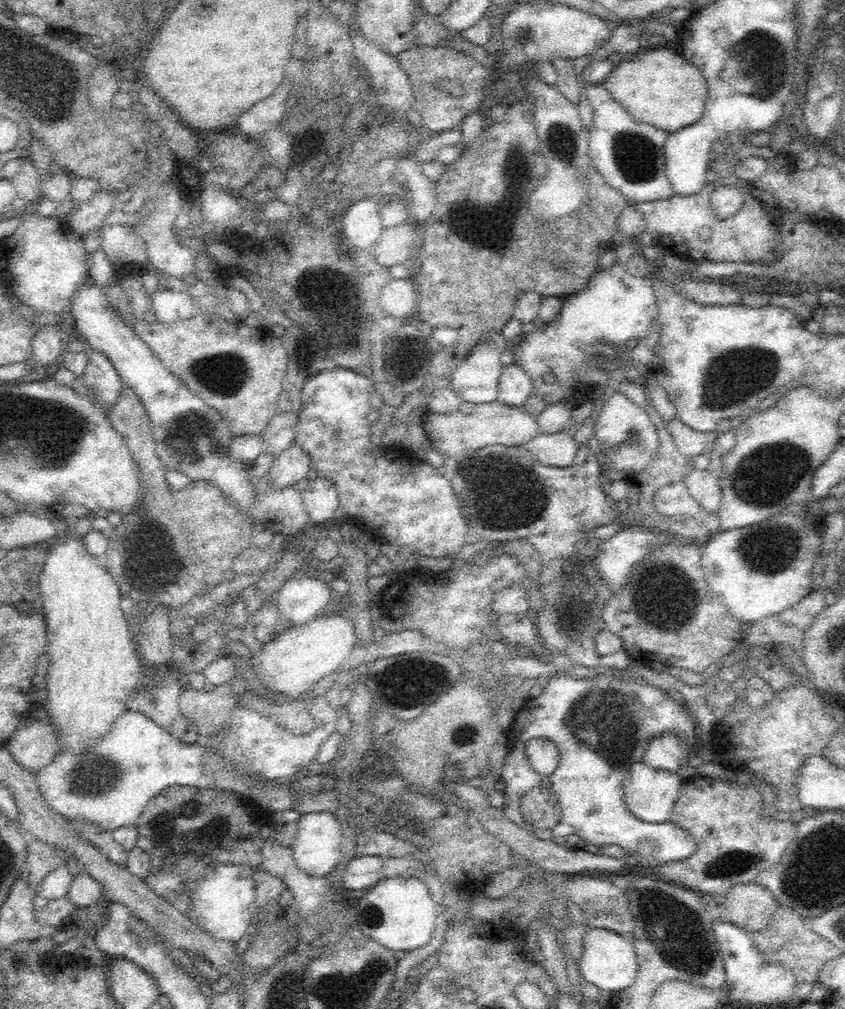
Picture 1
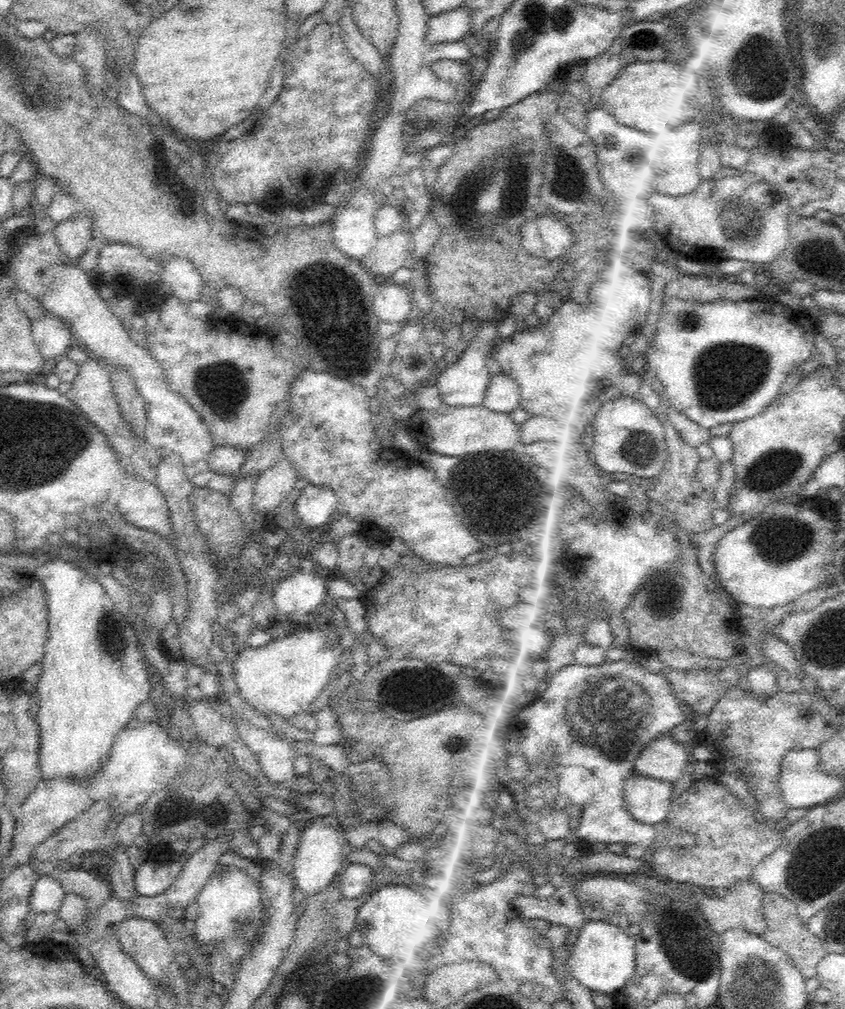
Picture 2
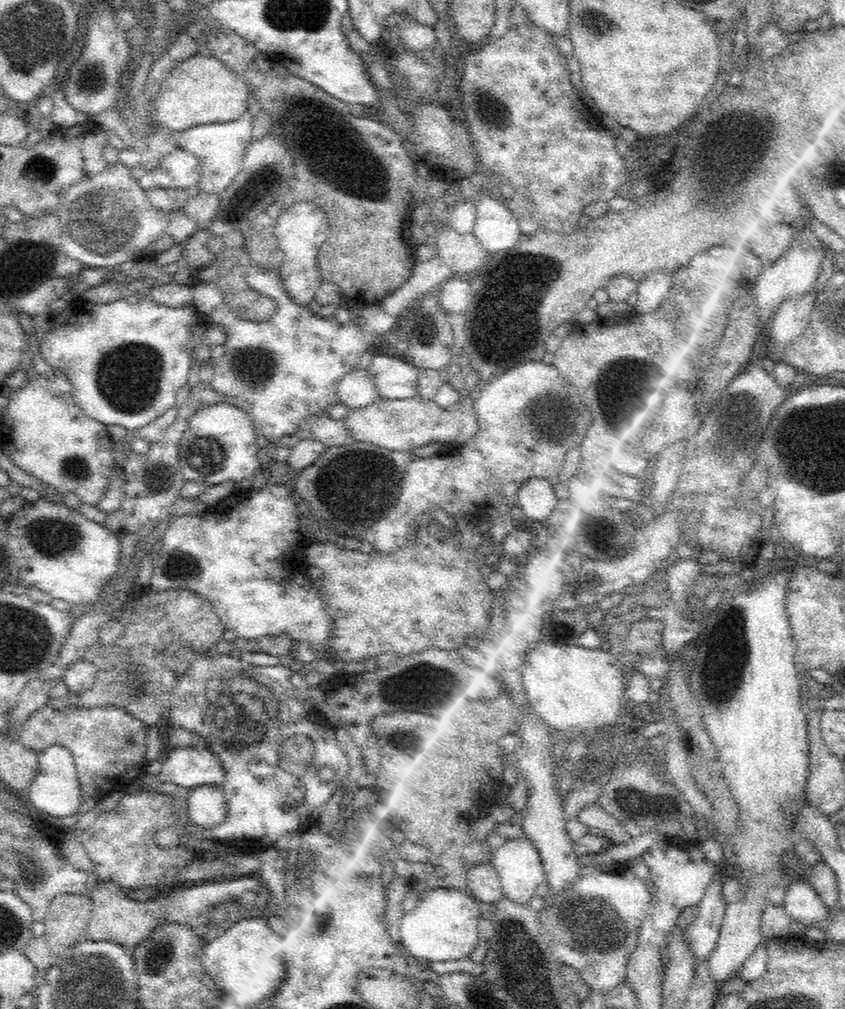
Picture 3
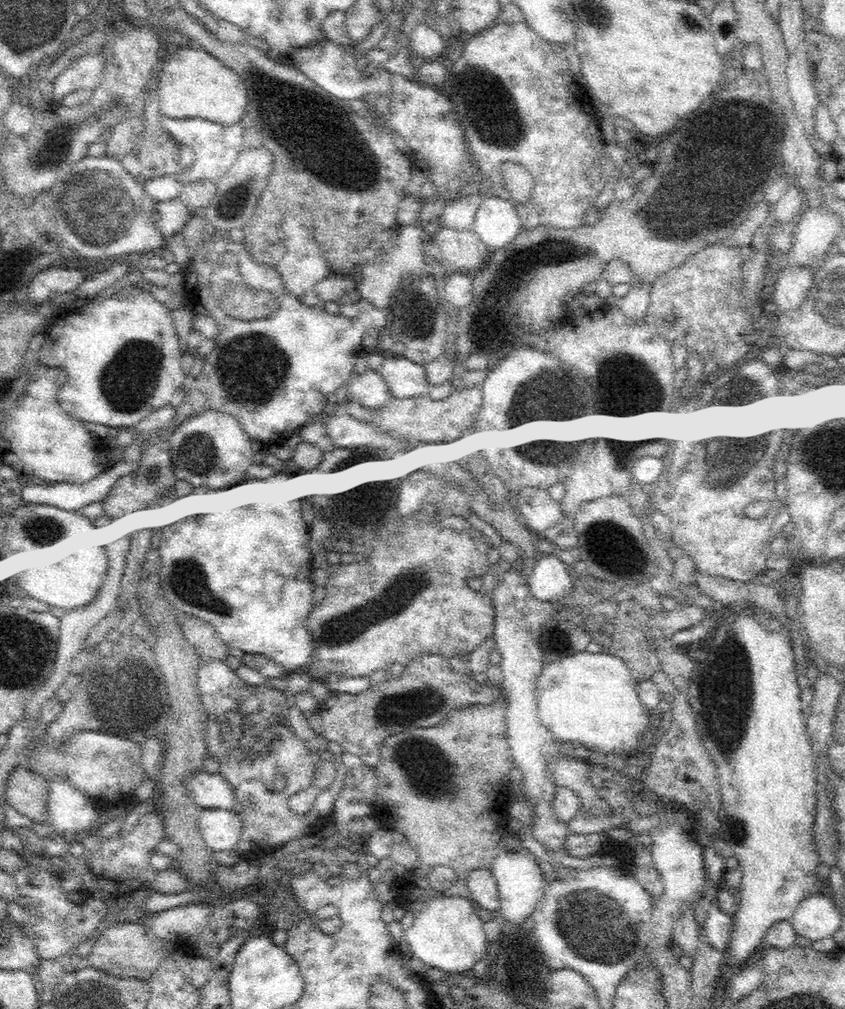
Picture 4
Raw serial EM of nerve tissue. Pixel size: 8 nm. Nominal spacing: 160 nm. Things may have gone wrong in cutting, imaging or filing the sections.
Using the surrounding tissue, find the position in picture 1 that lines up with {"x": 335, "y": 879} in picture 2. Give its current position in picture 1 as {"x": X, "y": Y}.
{"x": 336, "y": 875}

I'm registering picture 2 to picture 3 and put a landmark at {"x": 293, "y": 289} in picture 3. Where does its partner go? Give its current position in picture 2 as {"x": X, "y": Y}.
{"x": 552, "y": 297}

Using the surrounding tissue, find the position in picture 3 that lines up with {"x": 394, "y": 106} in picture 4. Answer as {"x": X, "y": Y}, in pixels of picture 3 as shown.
{"x": 398, "y": 111}

